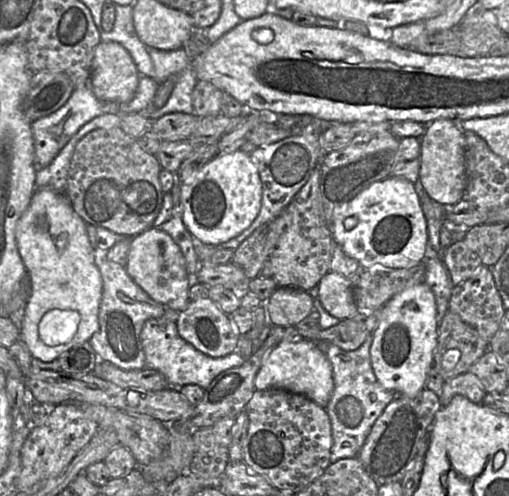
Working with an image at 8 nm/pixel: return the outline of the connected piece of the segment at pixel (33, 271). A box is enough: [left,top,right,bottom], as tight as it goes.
[16,188,102,363]

